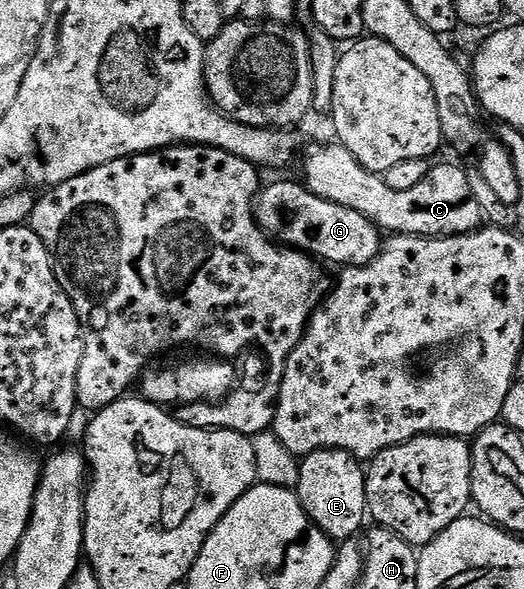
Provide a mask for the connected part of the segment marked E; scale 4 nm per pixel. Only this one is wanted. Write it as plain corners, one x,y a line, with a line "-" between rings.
324,449
313,451
299,462
300,481
297,485
299,499
302,500
308,517
329,539
345,541
359,533
362,522
367,522
366,471
363,464
347,451

